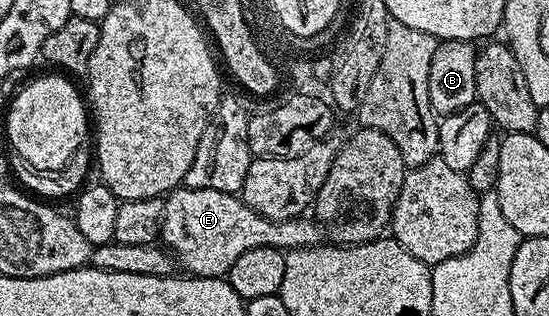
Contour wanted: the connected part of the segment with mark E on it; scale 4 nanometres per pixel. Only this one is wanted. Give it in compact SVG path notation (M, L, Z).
M179 187L164 197L161 244L181 268L182 265L186 268L183 270L187 274L195 277L225 278L232 263L236 263L244 251L252 251L252 247L272 247L283 251L308 249L319 244L323 237L317 220L309 216L273 221L245 205L241 196L233 193Z

